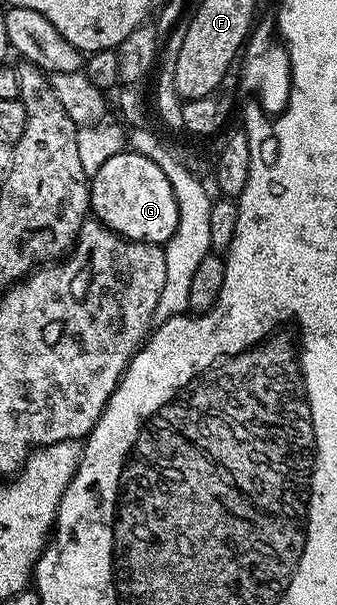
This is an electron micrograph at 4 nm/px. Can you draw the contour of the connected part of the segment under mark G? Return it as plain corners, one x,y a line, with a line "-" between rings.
132,152
111,156
111,160
91,176
91,210
96,221
131,242
164,244
175,232
179,220
175,192
163,168
147,160
147,156

